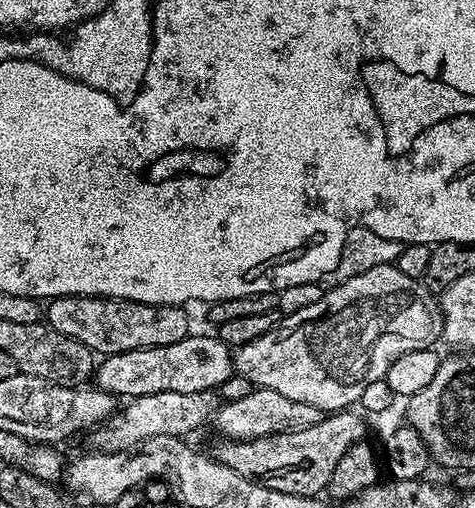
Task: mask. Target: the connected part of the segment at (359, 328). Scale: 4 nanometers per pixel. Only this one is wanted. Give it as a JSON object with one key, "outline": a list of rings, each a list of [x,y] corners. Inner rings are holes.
{"outline":[[[377,265],[377,269],[357,273],[357,277],[349,277],[349,281],[324,290],[321,301],[280,318],[269,333],[238,348],[233,355],[234,370],[245,377],[252,388],[273,389],[273,393],[281,393],[289,397],[289,401],[313,405],[324,413],[354,408],[366,387],[373,385],[373,381],[386,379],[393,361],[417,349],[434,348],[435,342],[441,339],[443,309],[440,300],[436,296],[434,299],[426,289],[420,280],[405,277],[394,265]]]}

